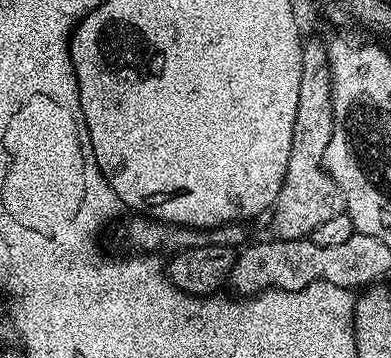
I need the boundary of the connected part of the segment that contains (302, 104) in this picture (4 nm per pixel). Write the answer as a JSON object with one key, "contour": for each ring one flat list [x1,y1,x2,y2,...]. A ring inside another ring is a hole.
{"contour":[[322,41,304,42,302,52,302,81,298,83,298,113,294,115,294,140,290,140,290,160,286,160,286,176,282,180,282,188,276,197,276,205,270,211,272,230,276,238,306,238,323,224,342,213,340,193,334,180,324,167,326,144,330,144,332,135,332,73,328,63,328,47]]}

